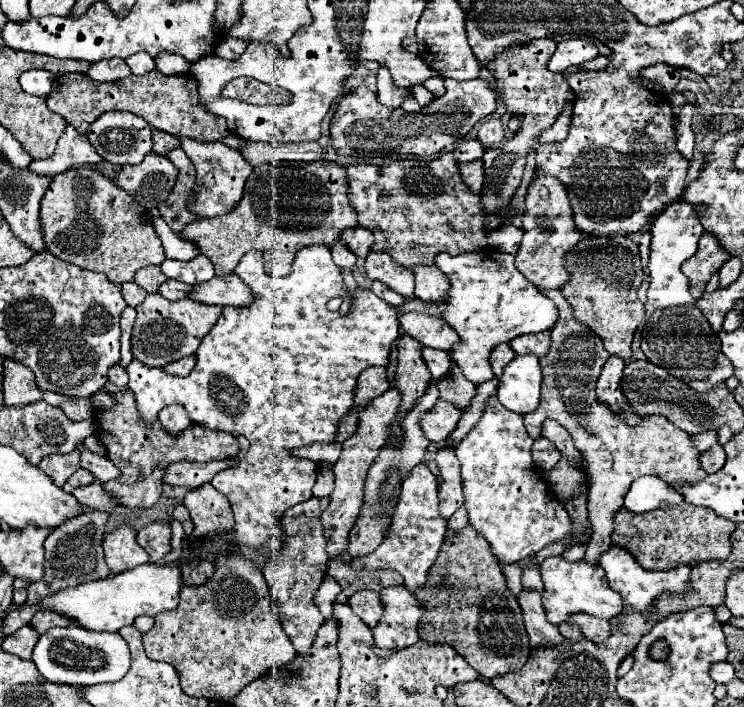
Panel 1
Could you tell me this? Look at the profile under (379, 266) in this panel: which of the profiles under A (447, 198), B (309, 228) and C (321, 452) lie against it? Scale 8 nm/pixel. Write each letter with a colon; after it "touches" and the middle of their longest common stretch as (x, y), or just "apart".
A: touches (393, 259)
B: apart
C: apart

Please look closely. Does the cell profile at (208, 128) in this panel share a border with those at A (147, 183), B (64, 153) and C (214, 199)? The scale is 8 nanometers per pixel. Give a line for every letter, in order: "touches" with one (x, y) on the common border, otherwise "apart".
A: apart
B: touches (76, 129)
C: touches (200, 141)

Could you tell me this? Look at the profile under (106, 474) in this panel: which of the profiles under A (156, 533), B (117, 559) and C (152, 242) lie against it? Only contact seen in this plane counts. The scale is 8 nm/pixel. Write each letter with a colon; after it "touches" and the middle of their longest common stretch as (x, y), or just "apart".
A: apart
B: apart
C: apart

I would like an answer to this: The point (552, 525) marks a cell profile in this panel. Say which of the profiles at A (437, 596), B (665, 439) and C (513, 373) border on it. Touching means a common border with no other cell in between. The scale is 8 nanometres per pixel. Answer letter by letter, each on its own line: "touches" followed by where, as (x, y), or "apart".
A: touches (487, 541)
B: touches (526, 429)
C: touches (507, 407)

